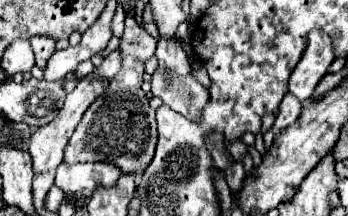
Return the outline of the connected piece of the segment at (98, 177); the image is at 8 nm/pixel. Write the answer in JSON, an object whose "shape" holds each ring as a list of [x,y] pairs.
{"shape":[[[108,161],[78,165],[62,163],[56,173],[56,185],[64,193],[78,193],[82,189],[94,189],[96,185],[112,185],[112,181],[118,181],[120,173],[122,171]]]}

